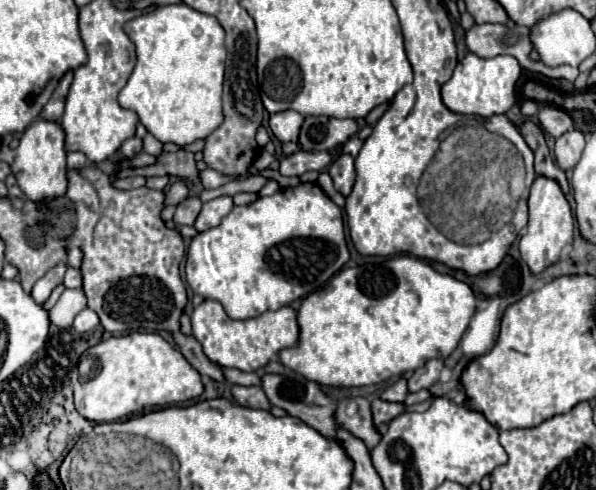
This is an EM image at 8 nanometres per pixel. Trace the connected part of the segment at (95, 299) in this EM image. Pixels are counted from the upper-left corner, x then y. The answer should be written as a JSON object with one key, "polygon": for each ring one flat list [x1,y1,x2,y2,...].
{"polygon":[[88,166,88,168,84,168,84,170,68,170,68,198,72,200,72,204,74,204,74,208,76,208,76,216,78,216,78,220,76,220,76,232,74,232,74,242,78,242,80,250,82,250,82,254,84,254,84,260,82,260,84,294,86,294,86,298,88,298,88,308,92,308,92,310,98,314,98,318,100,318,104,330,108,330,108,332,112,332,112,334,130,332,130,330,136,330,136,332,138,332,138,330,150,330,150,332,160,332,160,330,164,330,164,332,170,332,172,338,174,338,174,342,176,342,176,348,184,354,184,358,186,358,200,374,206,374,206,376,210,376,210,378,214,378,214,380,218,380,218,382,224,382,224,376,222,376,220,366,218,366,218,364,212,364,212,362,204,356,202,346,196,342,196,338,194,338,194,336,186,336,186,334,180,332,180,314,182,314,182,310,184,310,184,306,186,306,186,286,184,286,184,282,182,282,182,278,180,278,178,266,180,266,180,262,182,262,182,258,184,258,184,254,186,254,186,248,184,248,184,242,182,242,180,234,178,234,176,230,168,230,168,228,164,226,162,218,160,218,160,210,162,210,162,206,164,206,164,192,160,192,160,190,150,190,150,188,146,188,146,186,134,188,134,190,116,190,116,188,110,184,110,178,108,178,102,170]]}

